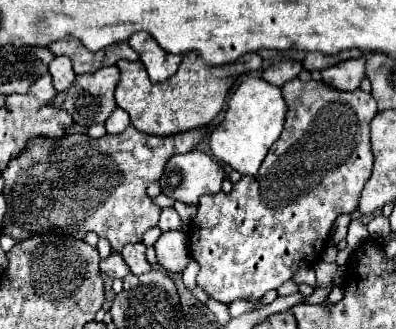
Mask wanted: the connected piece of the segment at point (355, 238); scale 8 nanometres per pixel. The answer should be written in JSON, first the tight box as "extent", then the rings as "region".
{"extent":[346,220,368,250],"region":[[[352,220],[352,222],[350,222],[350,228],[348,228],[348,236],[346,236],[348,248],[350,248],[350,250],[360,248],[360,244],[362,244],[366,238],[368,238],[368,230],[366,230],[364,222]]]}

